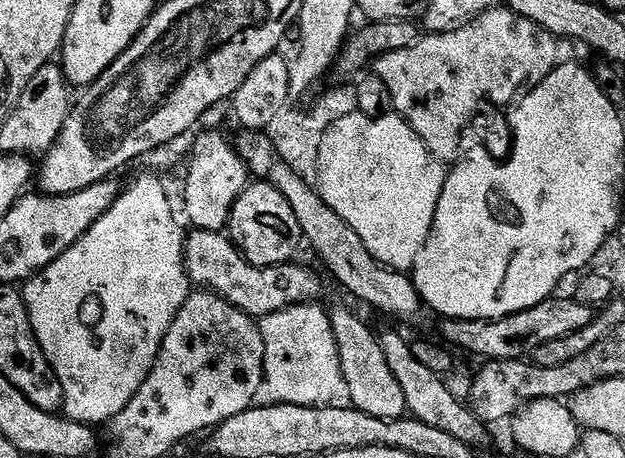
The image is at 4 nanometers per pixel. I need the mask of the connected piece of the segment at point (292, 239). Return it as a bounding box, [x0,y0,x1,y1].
[227,180,303,266]

